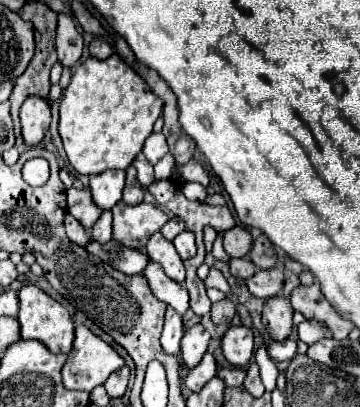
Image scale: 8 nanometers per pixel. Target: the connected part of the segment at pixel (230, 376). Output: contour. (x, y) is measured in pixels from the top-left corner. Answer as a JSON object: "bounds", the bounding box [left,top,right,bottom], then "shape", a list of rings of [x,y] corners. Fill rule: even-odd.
{"bounds":[216,368,246,386],"shape":[[[222,368],[216,374],[220,380],[224,380],[226,386],[242,386],[246,370],[244,368]]]}

